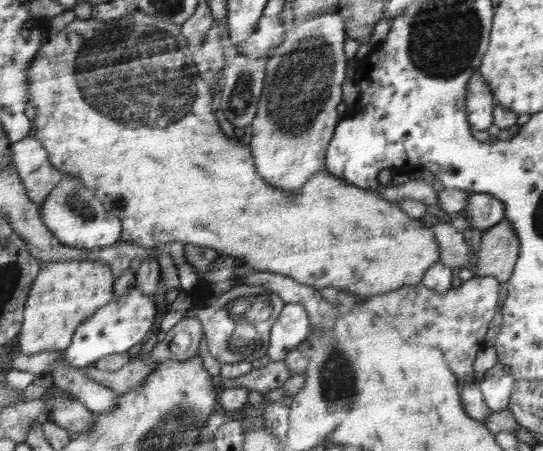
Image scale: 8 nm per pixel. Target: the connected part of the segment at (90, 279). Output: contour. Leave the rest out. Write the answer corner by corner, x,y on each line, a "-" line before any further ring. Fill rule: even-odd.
63,260
41,264
24,308
24,319
18,334
20,352
27,355
65,350
81,322
113,300
113,285
111,266
101,260

